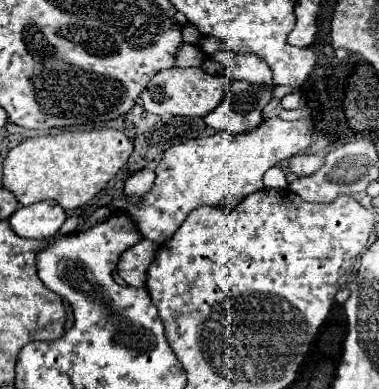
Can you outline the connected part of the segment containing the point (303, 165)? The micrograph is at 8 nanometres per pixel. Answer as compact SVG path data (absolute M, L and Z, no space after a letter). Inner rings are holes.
M294 155L290 159L288 169L292 173L296 173L298 177L306 177L306 175L312 175L316 169L320 169L322 163L324 163L324 159L318 155Z

